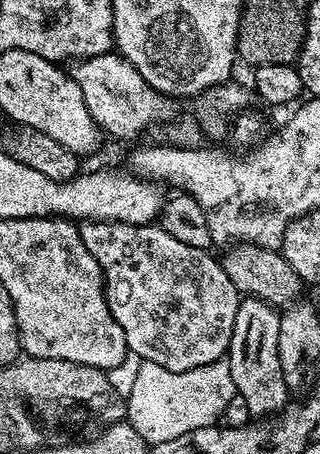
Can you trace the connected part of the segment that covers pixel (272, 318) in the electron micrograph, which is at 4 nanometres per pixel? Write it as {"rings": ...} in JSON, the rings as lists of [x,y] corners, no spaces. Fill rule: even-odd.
{"rings":[[[244,296],[237,307],[237,319],[233,319],[233,335],[227,348],[225,360],[232,372],[235,392],[238,397],[249,403],[252,418],[263,419],[275,415],[288,404],[289,390],[281,375],[281,355],[277,355],[277,331],[281,331],[280,310],[256,297]]]}

